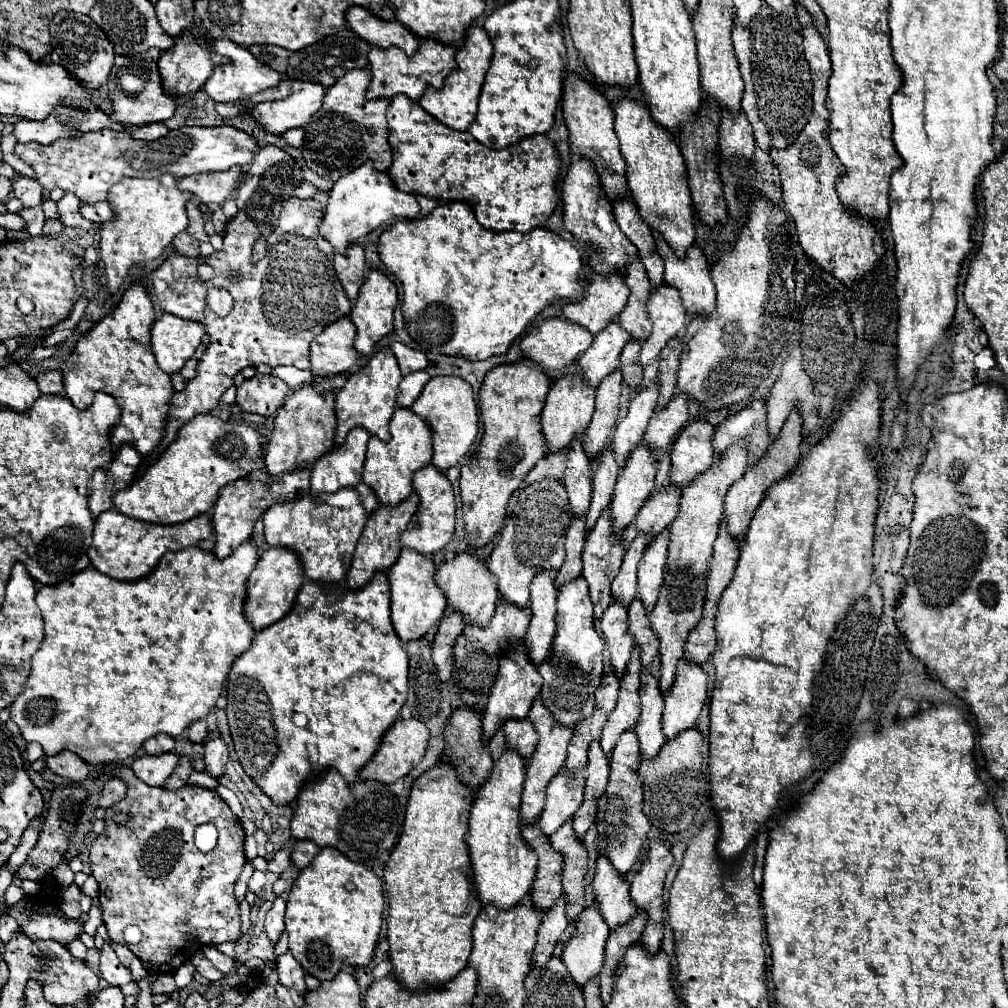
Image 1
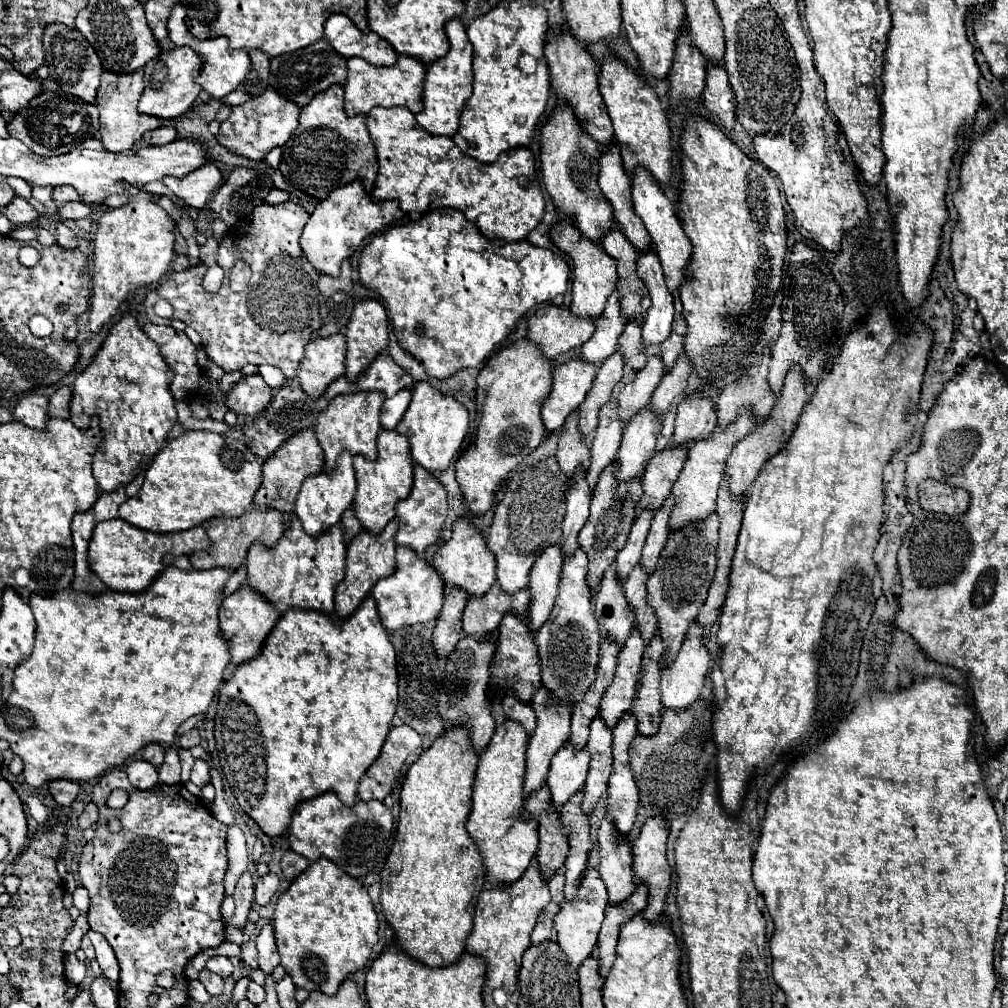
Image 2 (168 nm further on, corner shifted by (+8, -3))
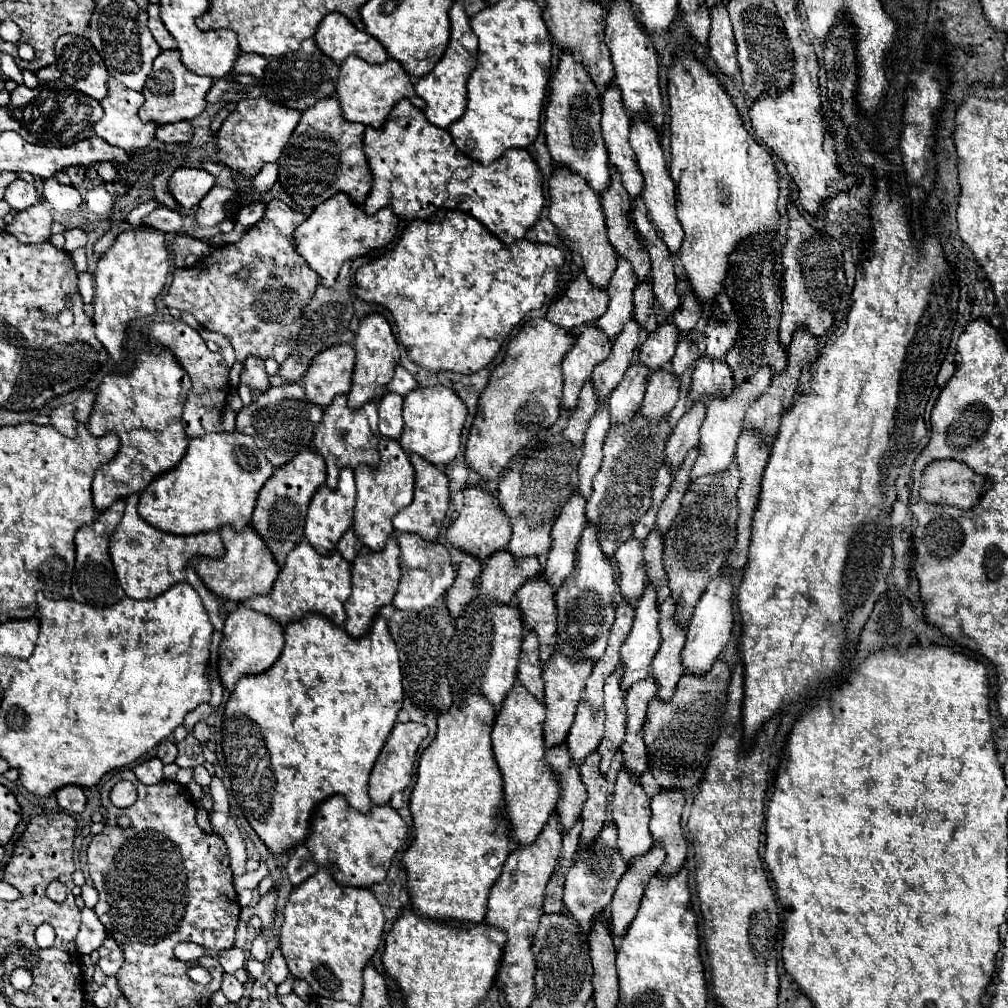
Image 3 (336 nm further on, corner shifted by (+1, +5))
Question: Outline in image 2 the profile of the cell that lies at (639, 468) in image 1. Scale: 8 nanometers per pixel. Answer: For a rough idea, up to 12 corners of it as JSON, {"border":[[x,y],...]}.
{"border":[[650,409],[626,427],[616,479],[642,477],[662,429]]}

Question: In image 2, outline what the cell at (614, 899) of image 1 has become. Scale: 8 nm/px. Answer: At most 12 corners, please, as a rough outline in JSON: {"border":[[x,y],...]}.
{"border":[[610,817],[598,829],[600,879],[608,905],[626,901],[636,885],[630,841],[618,841]]}

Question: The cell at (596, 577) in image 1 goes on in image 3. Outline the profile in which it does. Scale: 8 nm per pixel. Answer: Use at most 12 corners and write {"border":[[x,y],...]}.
{"border":[[669,419],[605,437],[587,519],[603,553],[631,537],[665,463]]}

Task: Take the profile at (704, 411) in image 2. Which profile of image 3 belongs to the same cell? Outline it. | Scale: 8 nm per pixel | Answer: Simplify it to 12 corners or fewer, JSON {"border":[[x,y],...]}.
{"border":[[699,357],[689,399],[725,395],[735,385],[727,361]]}

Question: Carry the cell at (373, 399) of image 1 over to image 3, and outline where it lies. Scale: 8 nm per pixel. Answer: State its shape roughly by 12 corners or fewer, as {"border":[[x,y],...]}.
{"border":[[335,397],[311,439],[329,489],[343,467],[377,469],[377,403]]}

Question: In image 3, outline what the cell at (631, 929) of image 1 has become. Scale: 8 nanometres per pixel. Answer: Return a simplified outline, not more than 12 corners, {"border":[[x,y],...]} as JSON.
{"border":[[665,849],[629,863],[609,907],[611,931],[621,935],[637,915],[645,885]]}

